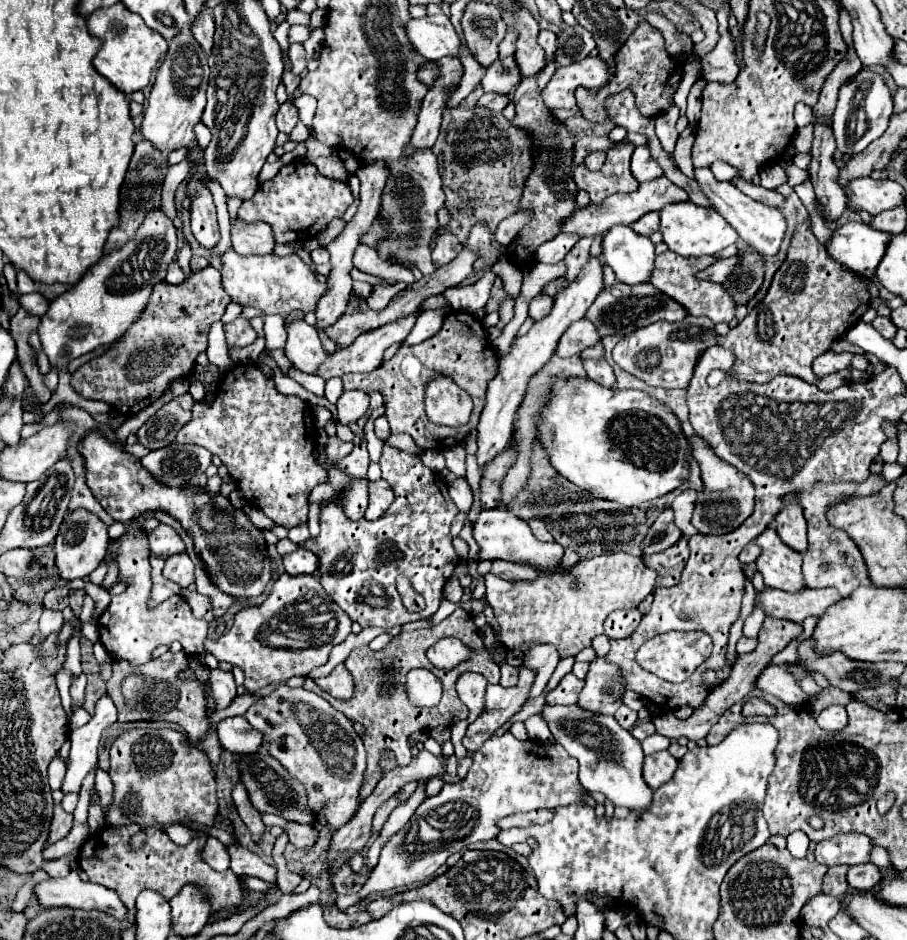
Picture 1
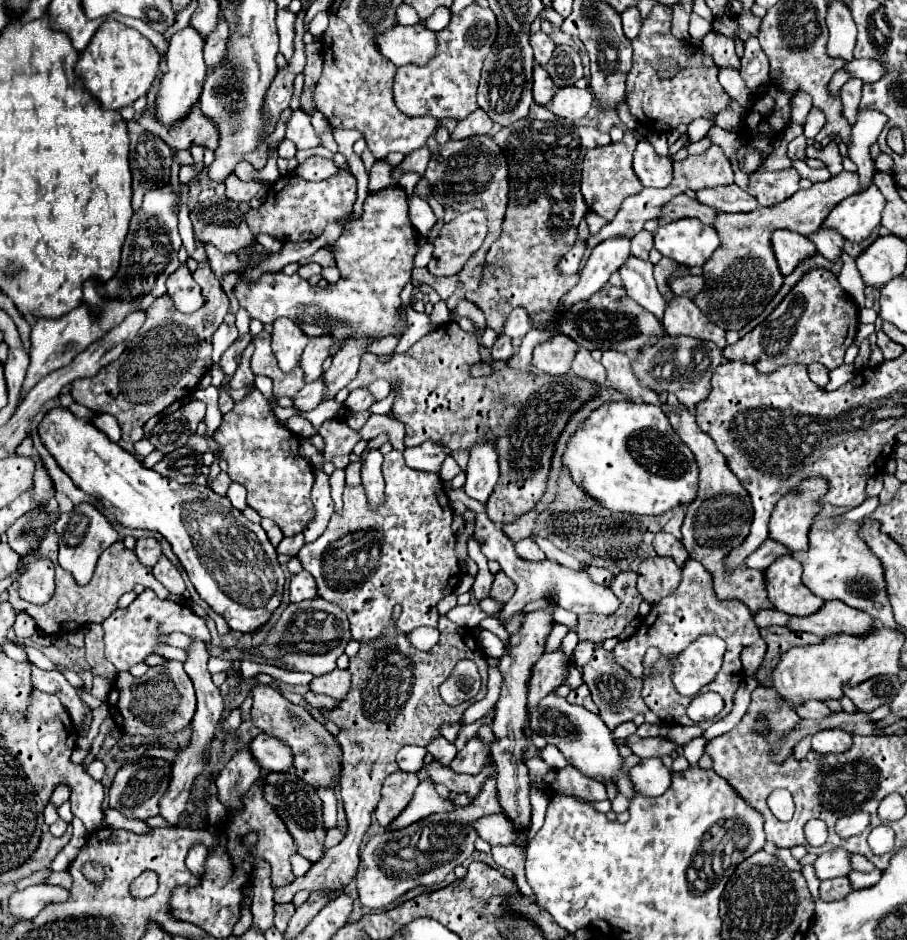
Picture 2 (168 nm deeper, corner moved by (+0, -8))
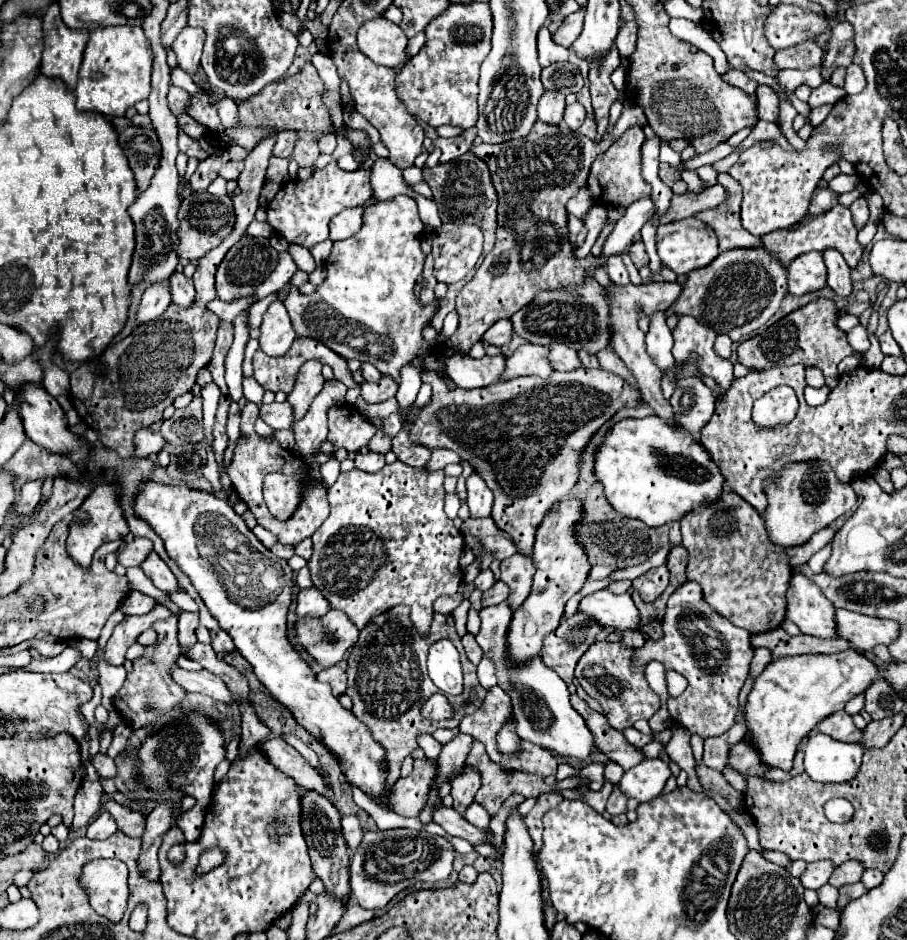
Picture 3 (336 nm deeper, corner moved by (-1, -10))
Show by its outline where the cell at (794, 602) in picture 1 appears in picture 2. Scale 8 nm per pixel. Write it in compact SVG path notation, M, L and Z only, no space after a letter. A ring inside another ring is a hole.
M826 600L824 606L808 618L790 618L788 628L796 632L810 632L816 636L830 634L868 634L874 620L840 600Z

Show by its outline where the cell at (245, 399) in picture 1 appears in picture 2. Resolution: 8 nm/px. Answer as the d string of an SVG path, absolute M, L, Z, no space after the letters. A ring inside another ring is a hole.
M258 388L246 394L240 402L234 402L234 408L222 416L222 424L210 436L192 434L188 440L188 448L196 452L214 452L220 460L228 462L228 476L234 482L240 482L248 490L248 506L254 508L262 518L272 518L284 536L294 536L304 530L304 526L312 520L314 508L310 500L310 490L314 484L314 470L312 466L300 456L300 436L280 424L274 412L268 410L268 404Z

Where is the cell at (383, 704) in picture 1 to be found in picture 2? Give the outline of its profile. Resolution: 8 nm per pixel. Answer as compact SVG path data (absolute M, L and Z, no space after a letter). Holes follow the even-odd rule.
M440 616L440 642L430 650L430 652L420 652L416 650L408 640L406 634L396 630L396 628L388 628L384 634L380 634L380 638L376 638L376 642L372 644L362 644L360 654L350 658L350 666L348 672L352 674L352 690L348 692L348 696L336 706L336 708L320 708L322 716L330 722L334 722L336 726L342 728L342 732L338 734L338 742L342 744L344 750L344 772L342 772L342 782L340 782L340 796L344 800L344 812L346 812L346 820L348 820L348 830L342 838L342 842L330 850L326 850L324 858L320 858L320 862L312 864L312 868L308 870L306 876L296 878L294 882L290 882L288 886L280 886L274 890L274 902L290 902L292 896L298 890L324 890L324 888L344 888L352 876L356 874L358 862L360 862L360 844L362 838L372 822L372 812L376 808L376 804L380 802L380 790L384 784L384 778L388 778L388 774L394 774L398 768L396 764L396 752L406 746L406 744L418 744L418 746L428 746L434 738L440 736L440 728L442 724L458 724L462 720L464 710L474 702L474 700L466 700L458 706L448 706L438 688L440 684L448 678L450 670L456 666L456 662L470 658L476 662L480 676L482 676L482 686L480 692L476 694L476 700L486 696L486 680L488 680L488 664L486 664L486 656L478 646L478 640L474 638L474 632L470 628L462 628L454 622L450 622L446 616Z

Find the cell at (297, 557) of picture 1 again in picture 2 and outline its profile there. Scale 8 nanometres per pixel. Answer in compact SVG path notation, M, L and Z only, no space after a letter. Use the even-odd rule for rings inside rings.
M302 570L302 572L290 576L288 590L290 590L290 602L302 602L306 598L316 596L316 582L314 582L312 574Z

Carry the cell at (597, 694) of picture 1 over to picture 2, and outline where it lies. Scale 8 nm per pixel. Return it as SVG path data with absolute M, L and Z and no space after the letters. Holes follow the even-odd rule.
M598 648L592 656L592 660L582 668L584 670L584 682L588 684L590 692L592 692L592 700L598 706L598 714L600 718L604 718L606 726L610 730L614 730L618 724L632 720L638 712L642 712L645 716L645 722L650 724L658 724L661 722L660 718L648 710L648 706L644 704L640 690L642 690L642 680L634 678L628 670L624 670L622 666L618 666L614 662L614 656L610 652L604 652L602 648Z

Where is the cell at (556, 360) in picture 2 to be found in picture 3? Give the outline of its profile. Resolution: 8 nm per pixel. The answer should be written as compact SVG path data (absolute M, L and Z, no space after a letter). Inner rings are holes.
M523 344L507 358L501 378L511 380L511 378L519 378L519 376L533 376L533 374L541 376L541 378L549 378L553 368L545 356L547 356L545 346Z

